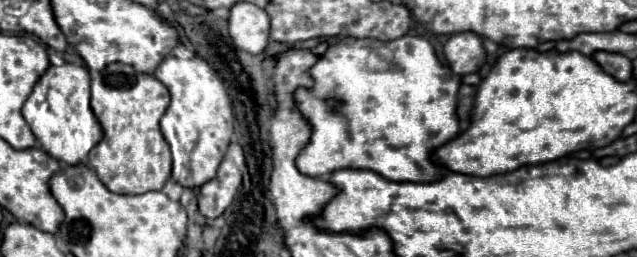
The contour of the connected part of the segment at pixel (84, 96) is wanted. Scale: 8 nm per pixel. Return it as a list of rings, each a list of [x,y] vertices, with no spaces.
[[[68,62],[62,66],[50,66],[24,102],[22,114],[42,150],[64,164],[86,162],[88,152],[102,138],[102,126],[90,108],[90,72],[86,66]]]

